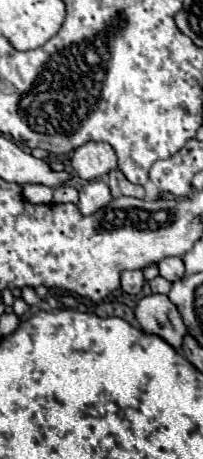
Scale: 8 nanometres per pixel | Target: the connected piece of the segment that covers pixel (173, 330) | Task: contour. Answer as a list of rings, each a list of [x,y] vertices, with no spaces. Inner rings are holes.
[[[166,294],[144,296],[136,304],[134,314],[144,332],[162,336],[170,346],[180,348],[182,338],[186,334],[186,326],[182,322],[178,308],[170,302]]]

